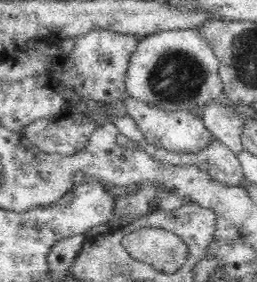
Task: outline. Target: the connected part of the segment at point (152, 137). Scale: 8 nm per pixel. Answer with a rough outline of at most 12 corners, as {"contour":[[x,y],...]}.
{"contour":[[125,95],[145,142],[174,153],[208,146],[192,110],[162,110]]}

